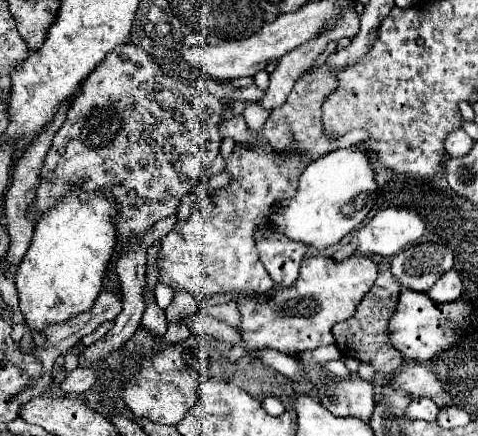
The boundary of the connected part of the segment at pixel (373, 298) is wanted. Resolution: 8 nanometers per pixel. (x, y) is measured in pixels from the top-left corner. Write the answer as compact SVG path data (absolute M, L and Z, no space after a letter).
M382 261L378 265L378 279L372 285L372 289L364 295L354 317L334 325L334 329L332 329L336 347L342 353L342 357L352 357L362 363L370 363L376 371L380 371L384 375L392 375L402 367L404 357L402 357L402 353L398 353L398 349L394 349L394 345L390 343L390 335L388 335L388 321L392 319L392 311L396 309L398 297L400 297L400 283L392 275L390 263Z

